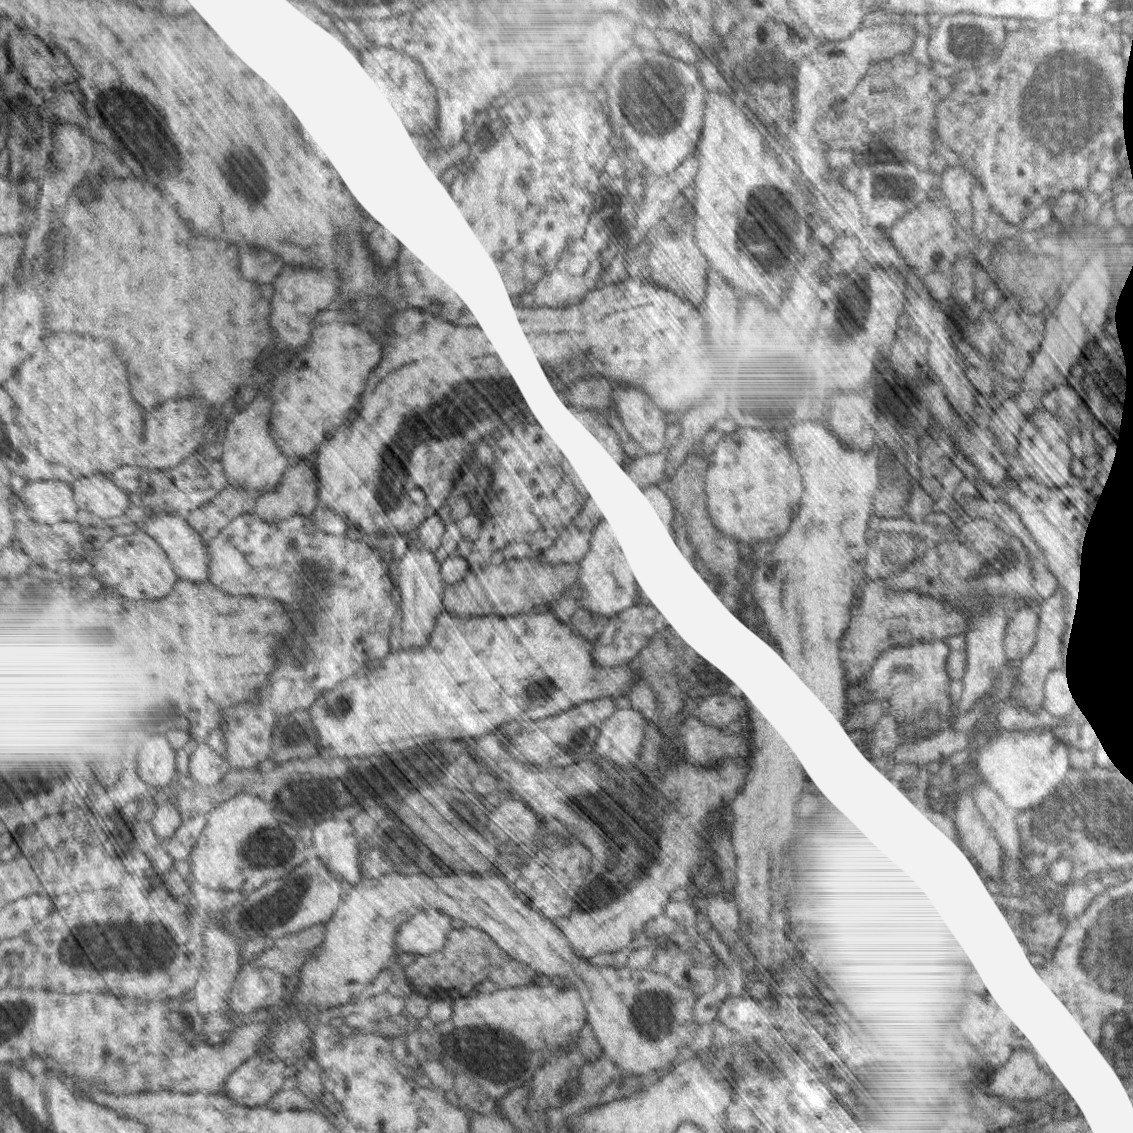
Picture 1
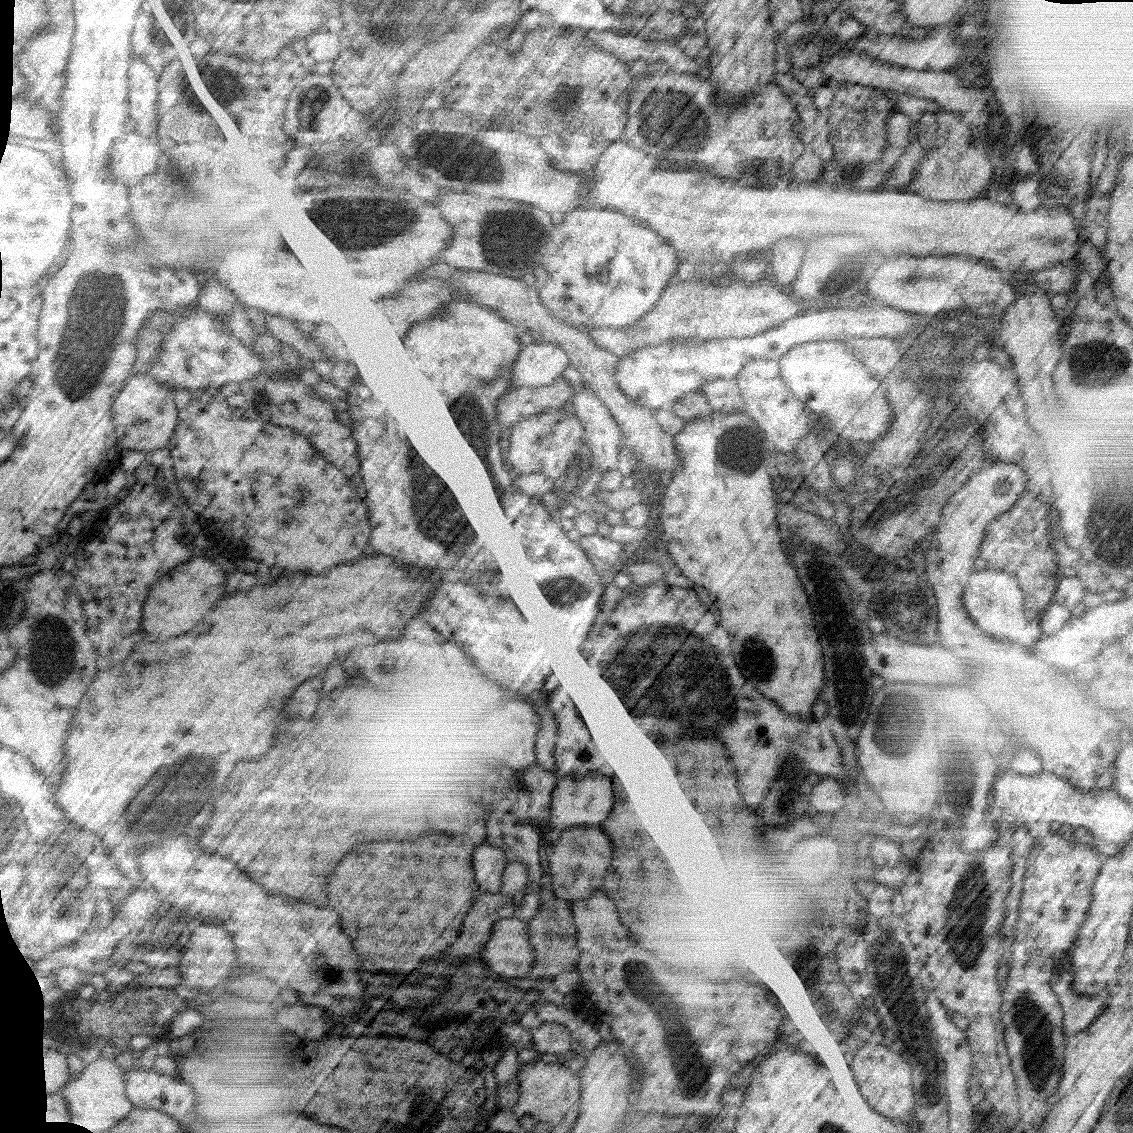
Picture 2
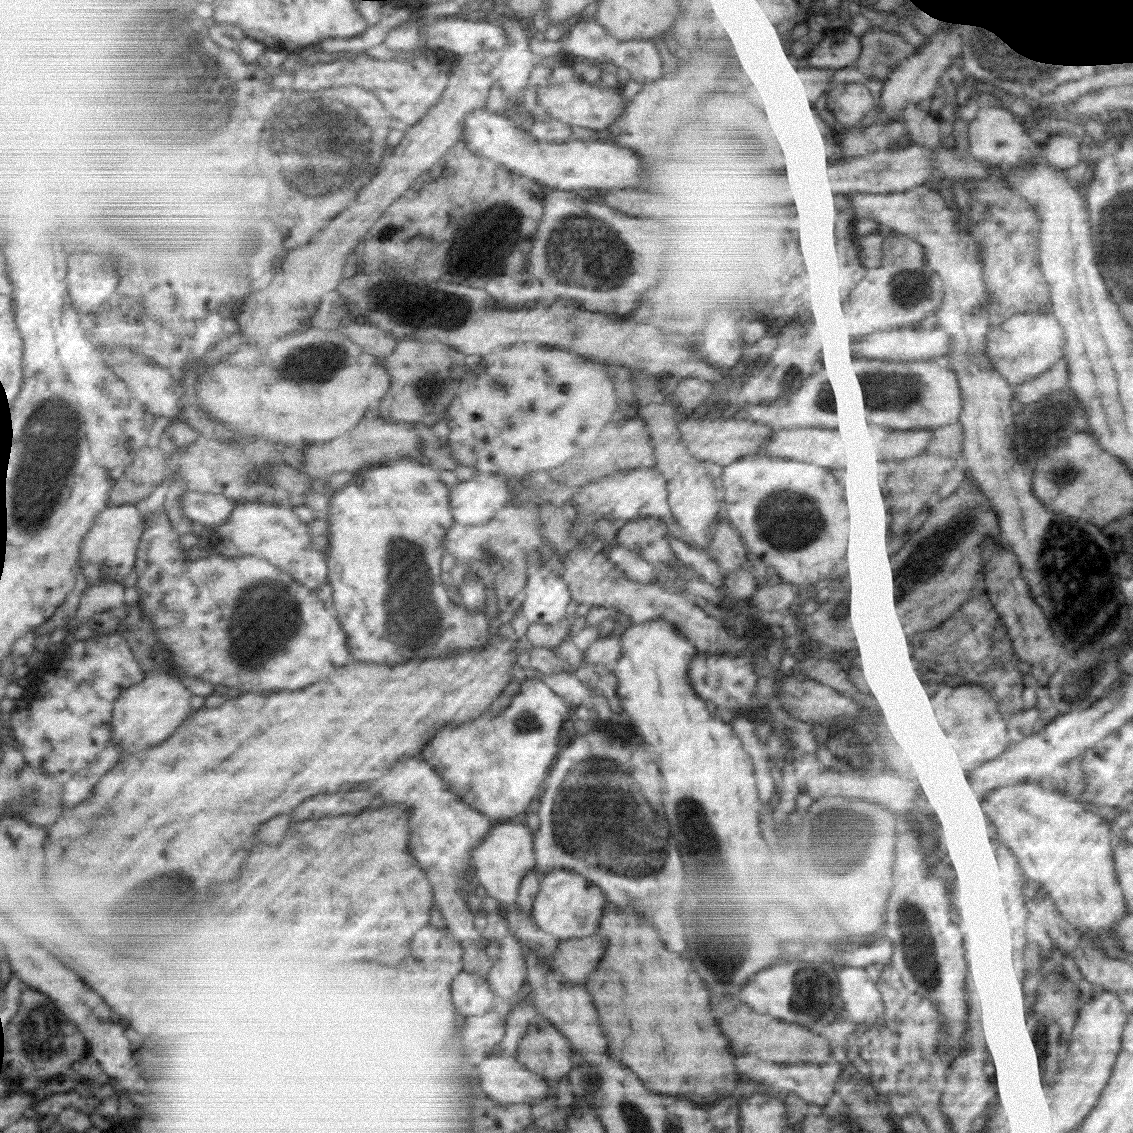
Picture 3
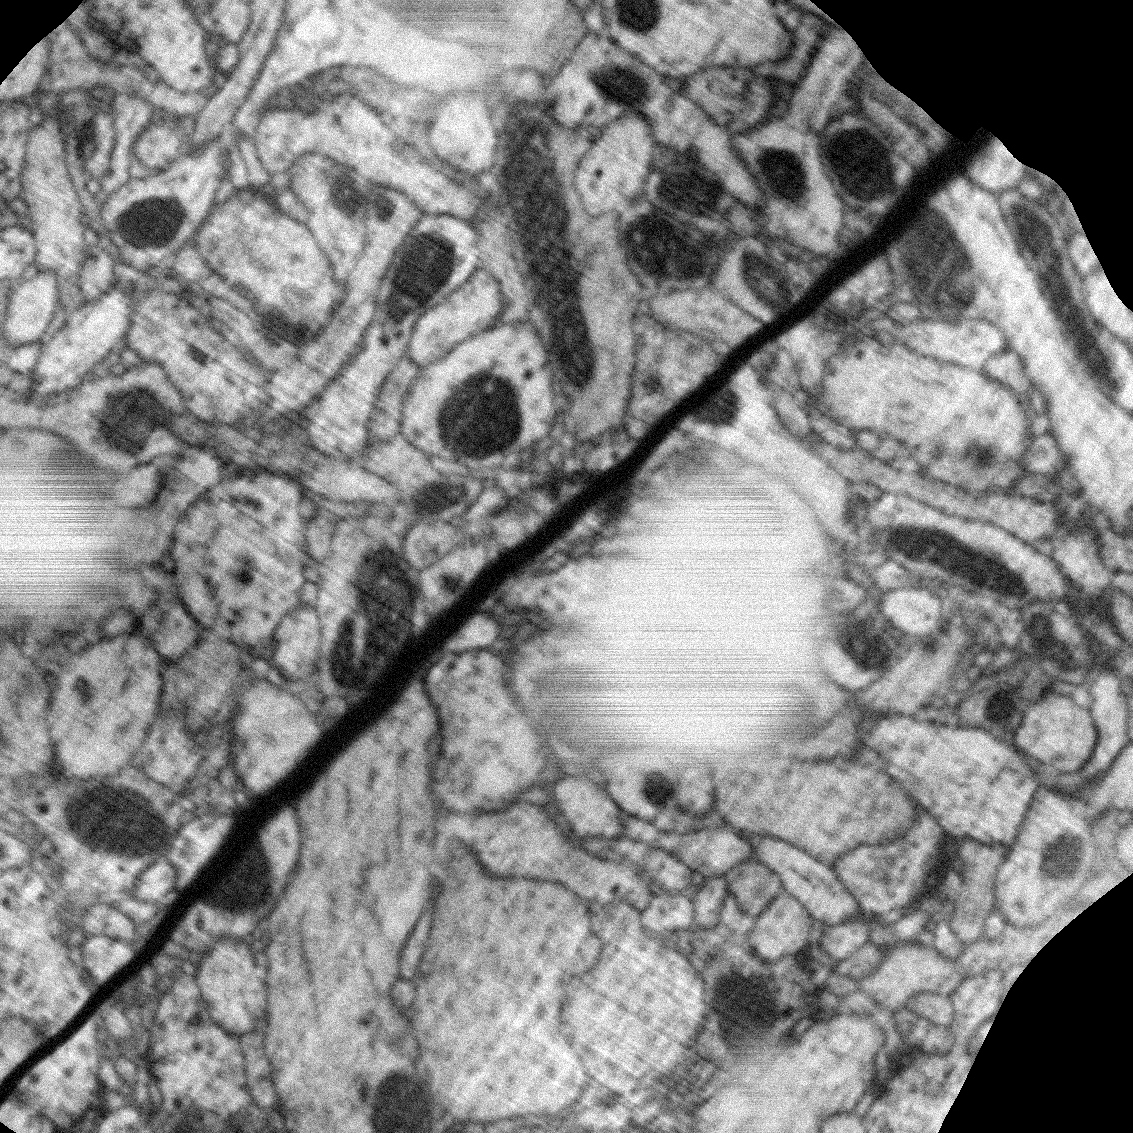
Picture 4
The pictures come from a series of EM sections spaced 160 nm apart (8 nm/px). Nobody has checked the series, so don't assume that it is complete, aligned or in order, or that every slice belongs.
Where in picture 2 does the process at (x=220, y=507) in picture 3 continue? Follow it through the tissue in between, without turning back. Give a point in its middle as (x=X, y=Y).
(x=197, y=354)

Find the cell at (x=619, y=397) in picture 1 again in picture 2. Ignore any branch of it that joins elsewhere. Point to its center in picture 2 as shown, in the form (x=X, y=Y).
(x=539, y=365)

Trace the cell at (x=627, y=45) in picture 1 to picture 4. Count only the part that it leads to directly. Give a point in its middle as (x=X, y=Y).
(x=112, y=962)

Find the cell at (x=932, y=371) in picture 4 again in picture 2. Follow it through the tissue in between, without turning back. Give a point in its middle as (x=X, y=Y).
(x=1074, y=739)

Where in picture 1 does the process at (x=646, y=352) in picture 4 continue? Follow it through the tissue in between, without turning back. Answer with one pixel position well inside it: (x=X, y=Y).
(x=472, y=957)

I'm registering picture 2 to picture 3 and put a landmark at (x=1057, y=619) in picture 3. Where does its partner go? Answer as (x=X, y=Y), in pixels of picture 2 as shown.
(x=1086, y=508)

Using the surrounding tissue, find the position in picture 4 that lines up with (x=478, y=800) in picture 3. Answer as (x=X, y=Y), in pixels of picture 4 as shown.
(x=499, y=808)

